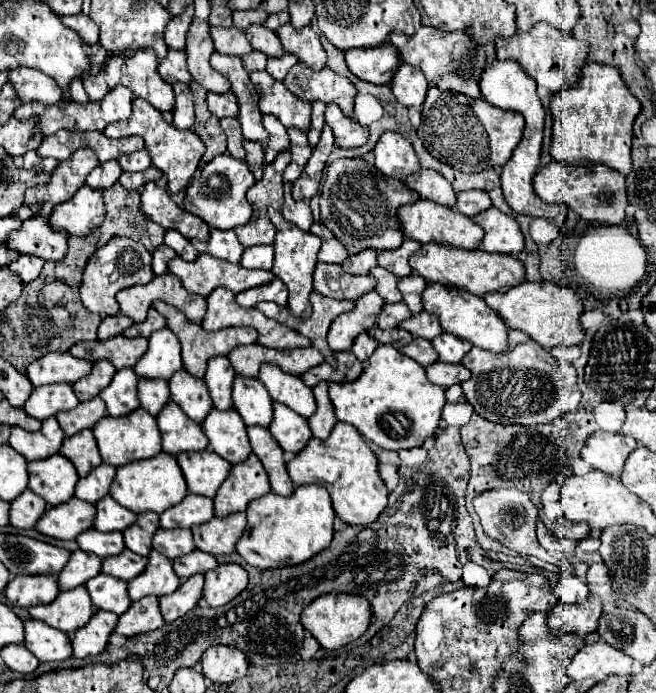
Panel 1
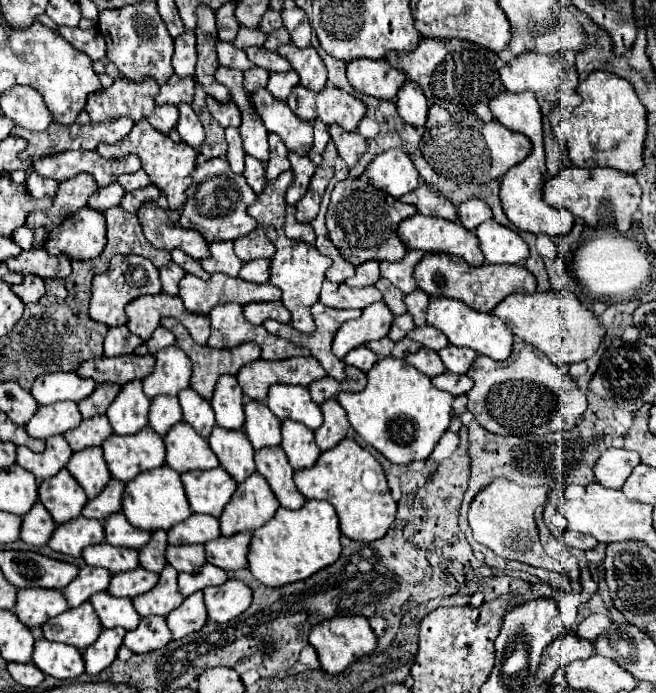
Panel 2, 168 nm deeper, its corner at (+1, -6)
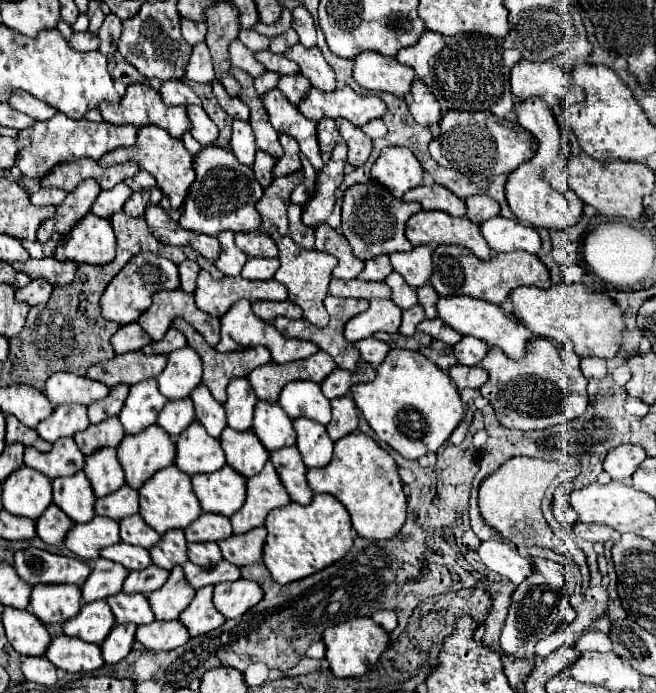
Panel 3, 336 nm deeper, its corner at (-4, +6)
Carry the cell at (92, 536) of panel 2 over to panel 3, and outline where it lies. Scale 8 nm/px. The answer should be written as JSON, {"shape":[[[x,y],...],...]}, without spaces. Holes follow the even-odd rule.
{"shape":[[[95,516],[89,524],[75,524],[65,536],[65,546],[83,560],[97,560],[99,550],[119,542],[119,522]]]}

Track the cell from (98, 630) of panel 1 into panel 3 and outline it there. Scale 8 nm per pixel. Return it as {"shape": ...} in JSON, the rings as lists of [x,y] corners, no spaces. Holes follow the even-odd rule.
{"shape":[[[115,624],[113,632],[101,644],[103,658],[107,664],[117,664],[131,652],[135,642],[135,630],[137,630],[137,624]]]}

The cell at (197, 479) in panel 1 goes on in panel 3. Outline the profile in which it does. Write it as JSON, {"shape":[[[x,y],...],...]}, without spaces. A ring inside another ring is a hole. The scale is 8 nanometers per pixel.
{"shape":[[[225,466],[213,474],[197,474],[191,480],[203,512],[231,518],[241,510],[245,502],[245,478],[233,468]]]}

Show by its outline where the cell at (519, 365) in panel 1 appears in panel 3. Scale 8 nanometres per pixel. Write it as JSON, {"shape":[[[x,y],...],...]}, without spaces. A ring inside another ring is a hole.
{"shape":[[[533,338],[527,344],[527,356],[523,360],[519,362],[511,360],[505,356],[505,352],[501,352],[501,348],[491,348],[481,366],[457,364],[449,368],[447,374],[451,376],[453,384],[459,390],[481,388],[481,394],[493,404],[499,422],[507,428],[519,430],[549,428],[579,418],[581,414],[585,414],[589,406],[587,380],[581,374],[579,356],[575,353],[573,345],[565,344],[559,351],[551,340]],[[481,366],[489,372],[489,380],[487,372]]]}

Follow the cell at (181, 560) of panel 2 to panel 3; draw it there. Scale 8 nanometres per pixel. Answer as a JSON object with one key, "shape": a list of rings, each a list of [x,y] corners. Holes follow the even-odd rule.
{"shape":[[[205,542],[205,544],[189,544],[189,560],[197,566],[203,566],[203,568],[211,568],[215,564],[219,564],[223,560],[221,556],[221,550],[217,544],[213,542]]]}

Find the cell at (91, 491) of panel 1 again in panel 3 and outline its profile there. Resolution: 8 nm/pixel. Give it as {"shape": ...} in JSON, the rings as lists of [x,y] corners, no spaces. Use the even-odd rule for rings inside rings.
{"shape":[[[127,484],[105,498],[97,498],[95,502],[95,514],[113,520],[123,520],[125,516],[133,516],[137,512],[139,512],[139,494]]]}

